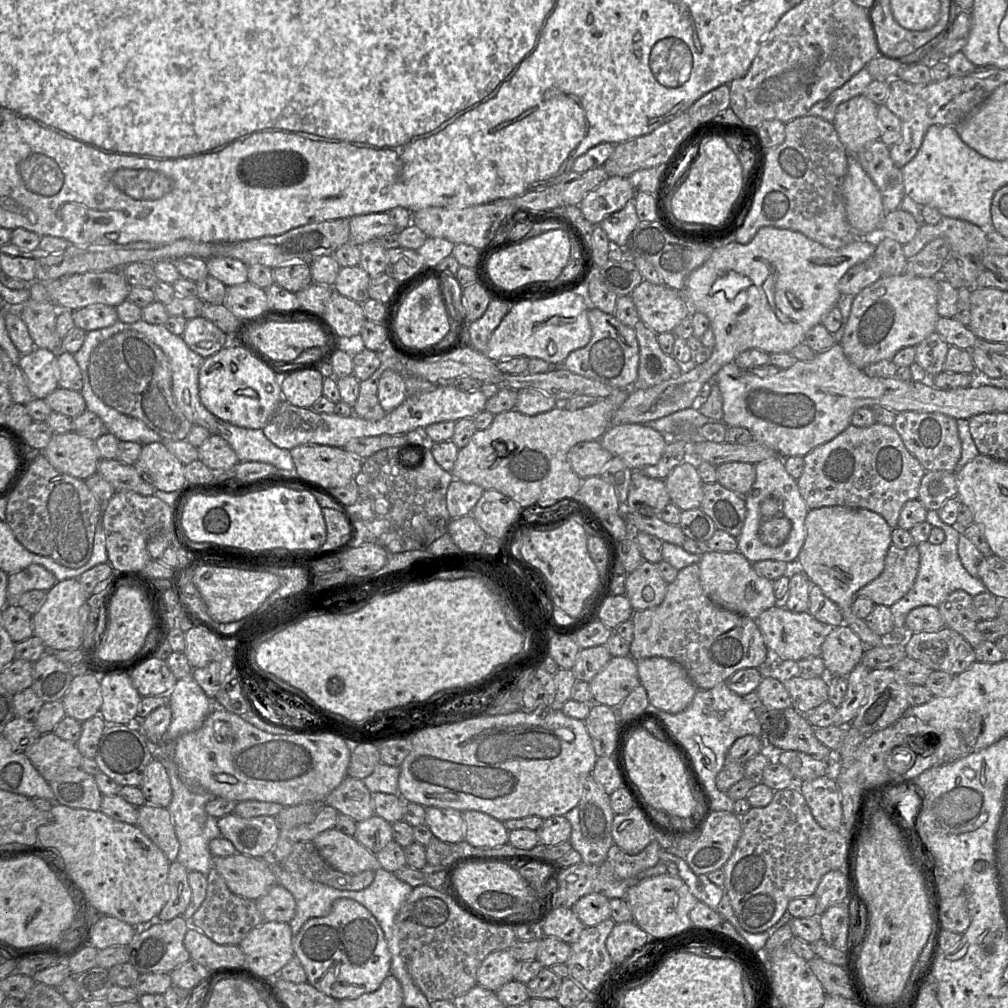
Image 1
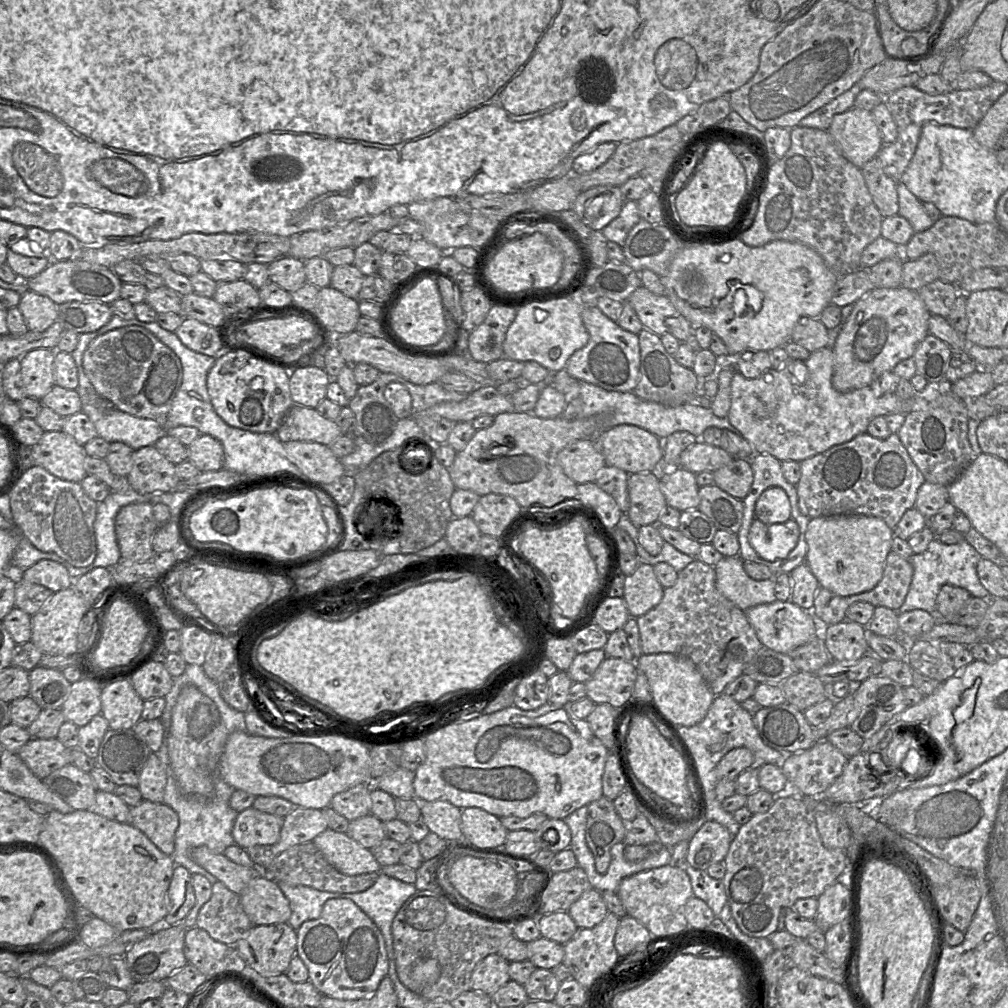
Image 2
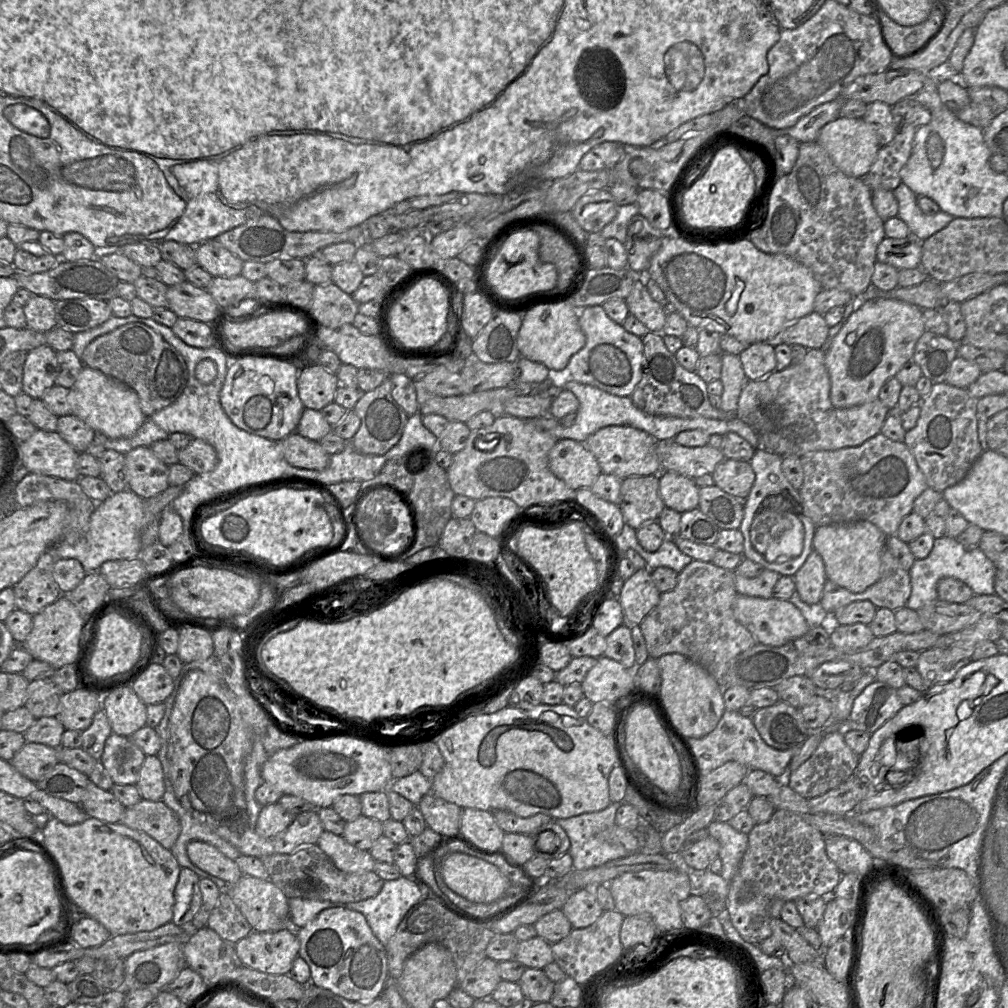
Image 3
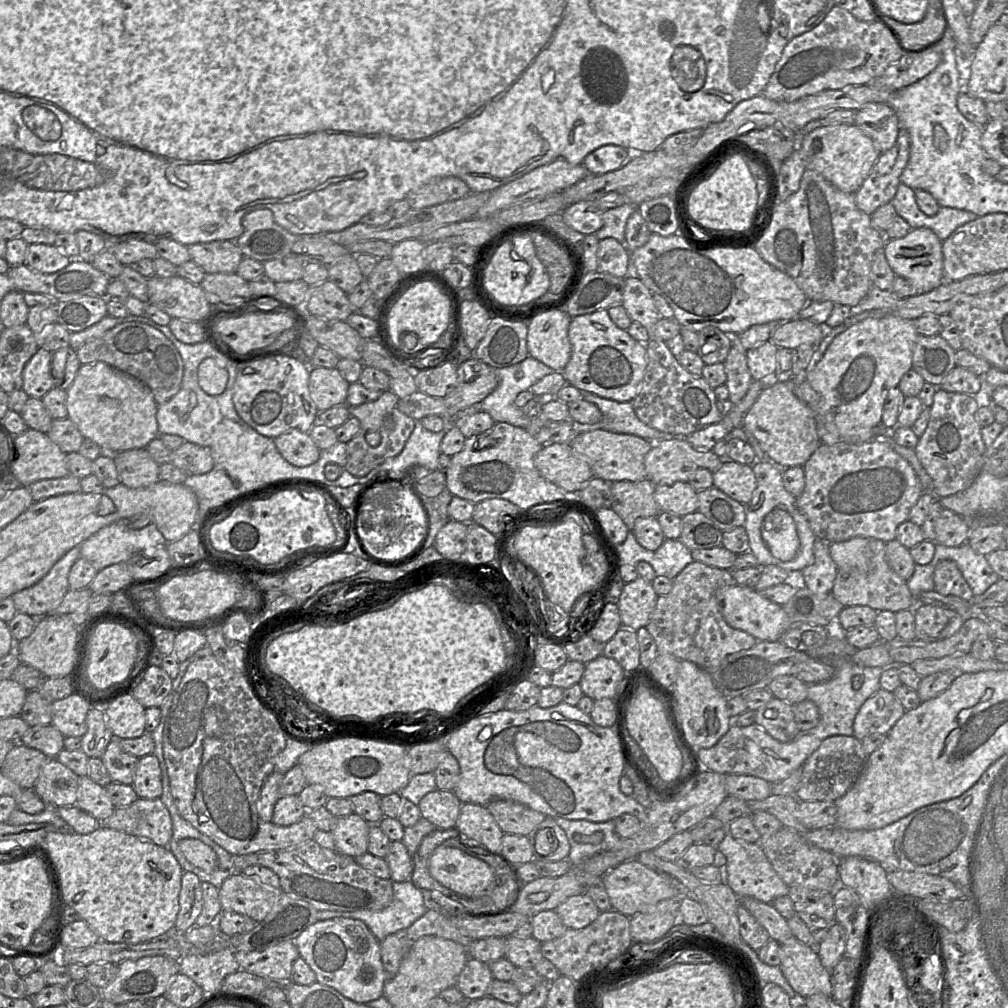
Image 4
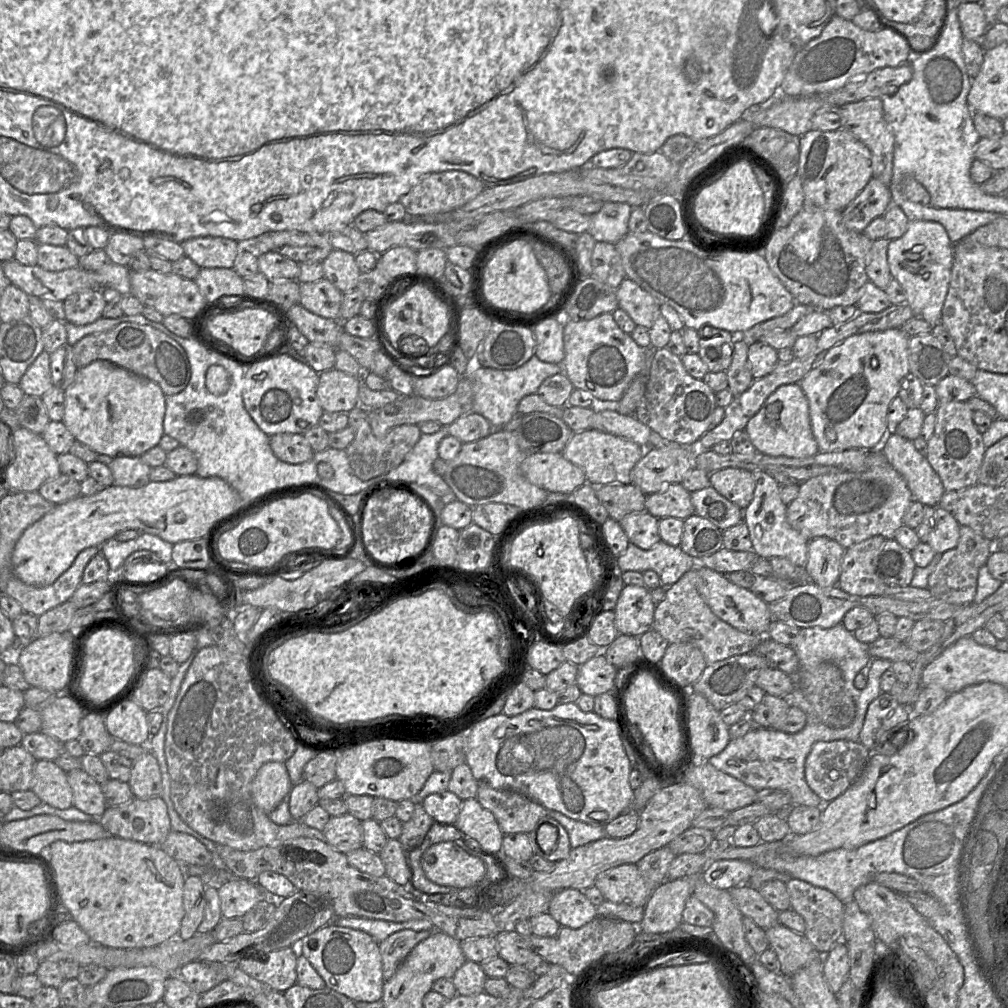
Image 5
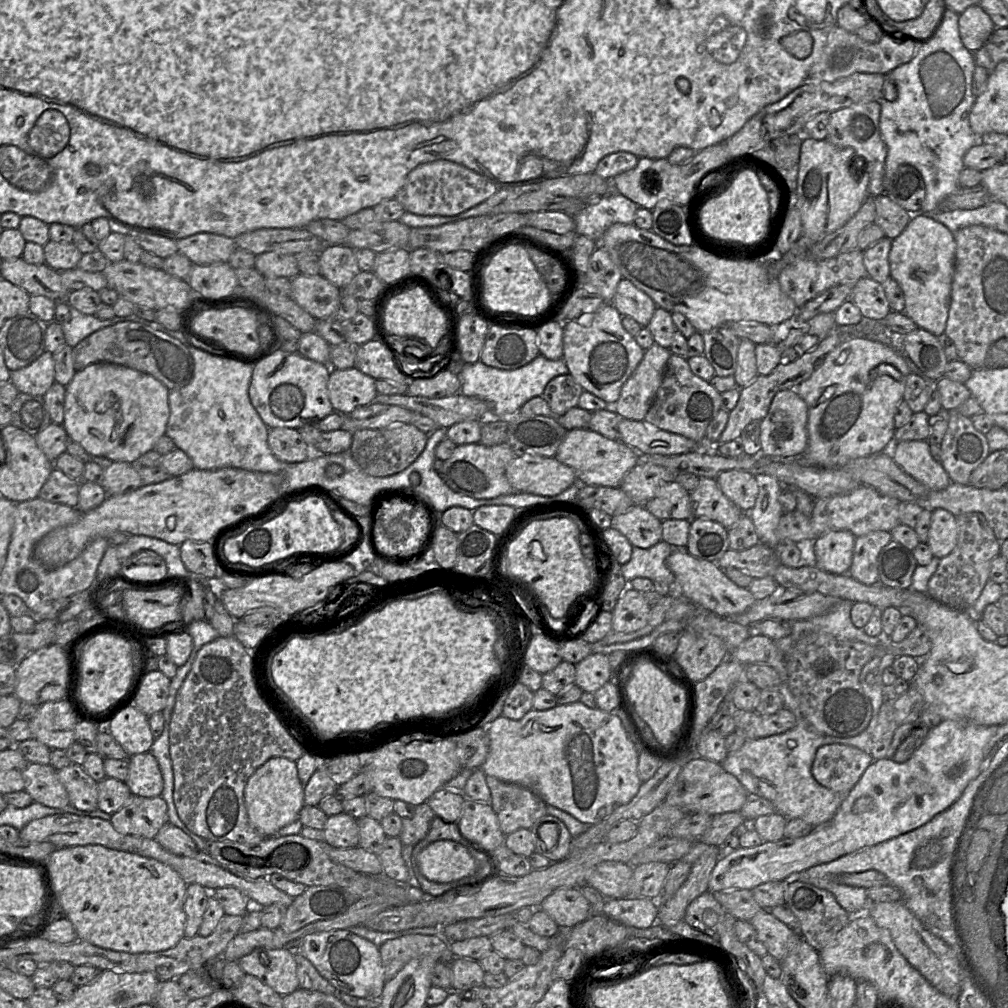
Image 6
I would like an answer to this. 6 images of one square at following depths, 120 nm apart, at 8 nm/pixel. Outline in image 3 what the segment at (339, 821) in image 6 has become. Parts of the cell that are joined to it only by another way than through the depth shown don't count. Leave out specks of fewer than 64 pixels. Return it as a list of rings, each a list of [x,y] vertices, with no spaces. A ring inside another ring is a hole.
[[[361,815],[353,821],[346,822],[341,836],[351,845],[369,851],[375,841],[382,835],[382,822]]]

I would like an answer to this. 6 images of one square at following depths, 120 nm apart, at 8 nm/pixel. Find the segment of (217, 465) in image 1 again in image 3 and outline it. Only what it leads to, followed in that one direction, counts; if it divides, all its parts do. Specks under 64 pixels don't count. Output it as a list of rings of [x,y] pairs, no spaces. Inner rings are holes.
[[[201,439],[192,441],[179,450],[179,463],[190,468],[195,475],[210,472],[218,464],[218,456],[209,443]]]

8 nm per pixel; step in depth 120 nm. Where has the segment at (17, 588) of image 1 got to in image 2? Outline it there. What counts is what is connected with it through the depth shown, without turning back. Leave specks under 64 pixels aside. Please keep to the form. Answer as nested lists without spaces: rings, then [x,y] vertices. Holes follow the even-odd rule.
[[[40,560],[31,567],[19,572],[18,579],[42,585],[52,592],[57,592],[73,586],[73,579],[67,569],[52,560]]]

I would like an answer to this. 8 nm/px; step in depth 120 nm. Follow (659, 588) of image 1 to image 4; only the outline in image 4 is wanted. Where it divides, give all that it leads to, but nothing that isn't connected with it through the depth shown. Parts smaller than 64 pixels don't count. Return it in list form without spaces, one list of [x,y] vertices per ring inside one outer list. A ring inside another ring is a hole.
[[[638,577],[625,583],[617,604],[621,626],[637,631],[646,627],[658,600],[652,582]]]

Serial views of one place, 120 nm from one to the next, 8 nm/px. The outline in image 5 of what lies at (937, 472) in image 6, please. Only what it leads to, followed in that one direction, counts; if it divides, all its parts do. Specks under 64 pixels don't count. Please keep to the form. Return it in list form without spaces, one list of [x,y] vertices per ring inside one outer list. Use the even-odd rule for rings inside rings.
[[[896,433],[890,434],[883,448],[883,454],[889,464],[904,478],[913,496],[913,501],[920,502],[924,506],[938,507],[945,492],[942,481],[932,468],[925,456],[914,446],[913,441]]]

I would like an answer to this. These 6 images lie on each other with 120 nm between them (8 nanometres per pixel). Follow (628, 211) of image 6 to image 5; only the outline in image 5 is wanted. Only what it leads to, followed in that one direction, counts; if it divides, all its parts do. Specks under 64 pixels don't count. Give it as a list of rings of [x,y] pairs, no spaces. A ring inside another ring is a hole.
[[[605,202],[600,211],[591,215],[590,227],[586,232],[597,242],[616,244],[629,232],[632,209],[627,203]]]

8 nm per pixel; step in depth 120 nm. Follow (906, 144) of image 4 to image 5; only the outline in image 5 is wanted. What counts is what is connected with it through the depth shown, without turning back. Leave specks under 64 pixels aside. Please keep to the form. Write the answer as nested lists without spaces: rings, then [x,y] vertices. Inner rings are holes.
[[[874,177],[871,178],[858,196],[842,211],[845,227],[862,233],[872,220],[883,216],[891,201],[889,186]]]

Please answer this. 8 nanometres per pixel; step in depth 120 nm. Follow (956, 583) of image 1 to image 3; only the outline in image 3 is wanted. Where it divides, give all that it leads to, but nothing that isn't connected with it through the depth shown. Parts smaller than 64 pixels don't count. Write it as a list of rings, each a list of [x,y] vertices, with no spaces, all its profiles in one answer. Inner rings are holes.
[[[943,536],[934,540],[930,554],[924,559],[915,559],[909,574],[911,594],[904,606],[918,610],[927,603],[938,599],[937,583],[942,578],[954,578],[962,581],[971,588],[974,595],[992,595],[994,592],[994,578],[997,571],[995,564],[976,546],[968,550],[956,539]]]

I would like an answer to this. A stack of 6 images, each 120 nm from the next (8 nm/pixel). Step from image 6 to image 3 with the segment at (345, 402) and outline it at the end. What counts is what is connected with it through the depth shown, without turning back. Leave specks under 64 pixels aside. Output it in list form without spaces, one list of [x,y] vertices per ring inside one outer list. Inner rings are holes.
[[[306,364],[299,367],[297,390],[305,409],[321,411],[334,402],[340,382],[319,364]]]

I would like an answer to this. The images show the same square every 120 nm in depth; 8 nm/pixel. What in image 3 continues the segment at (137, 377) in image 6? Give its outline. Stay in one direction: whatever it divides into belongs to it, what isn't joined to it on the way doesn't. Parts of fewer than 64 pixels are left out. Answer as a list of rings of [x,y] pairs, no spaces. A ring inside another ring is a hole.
[[[84,366],[69,389],[71,413],[94,432],[111,439],[128,438],[136,433],[147,417],[141,410],[137,393],[127,385],[110,378],[101,371]]]

